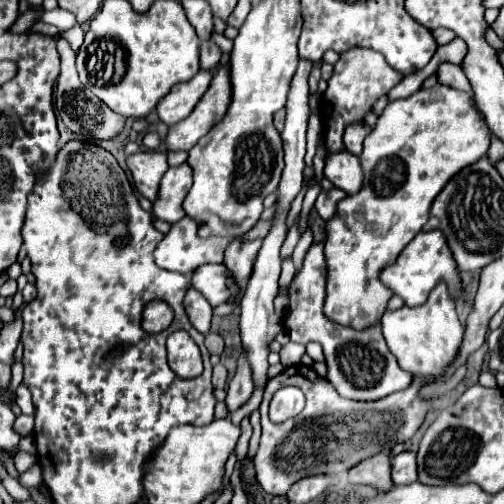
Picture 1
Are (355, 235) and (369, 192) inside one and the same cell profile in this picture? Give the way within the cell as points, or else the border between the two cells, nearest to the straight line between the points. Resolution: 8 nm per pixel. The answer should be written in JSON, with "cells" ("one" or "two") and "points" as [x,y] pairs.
{"cells":"one","points":[[360,213]]}

